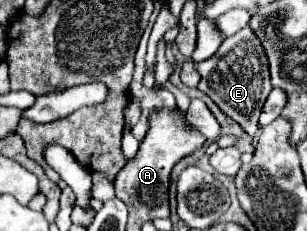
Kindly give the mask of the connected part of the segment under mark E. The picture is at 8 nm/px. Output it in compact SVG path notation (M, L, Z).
M248 26L242 28L234 36L226 38L222 42L222 48L218 48L218 52L210 60L194 62L194 68L202 76L198 90L202 90L206 96L210 96L226 116L230 116L234 122L238 122L244 128L244 132L254 136L258 132L260 110L266 102L266 96L272 90L268 60L266 60L262 44L258 44L258 38L254 36L254 32L250 32Z

